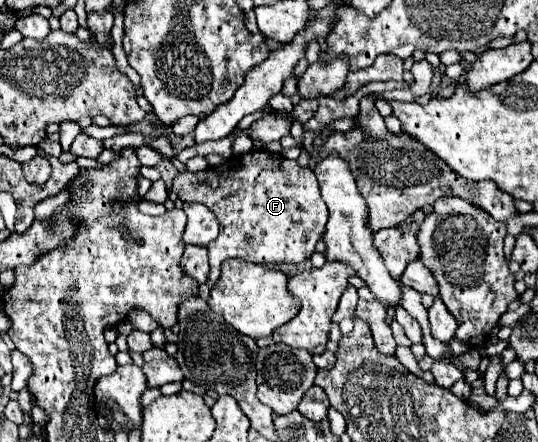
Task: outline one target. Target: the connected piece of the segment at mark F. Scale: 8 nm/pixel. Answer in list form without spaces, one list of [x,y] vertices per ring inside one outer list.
[[[252,150],[240,156],[232,156],[216,168],[206,168],[200,172],[178,172],[172,190],[182,202],[200,202],[208,206],[218,222],[220,234],[212,240],[208,248],[210,256],[210,280],[212,286],[220,278],[220,264],[228,258],[240,258],[252,264],[300,264],[316,252],[316,242],[324,234],[328,212],[320,196],[318,180],[310,168],[298,166],[296,160],[288,160],[282,154],[272,154],[268,150]]]

